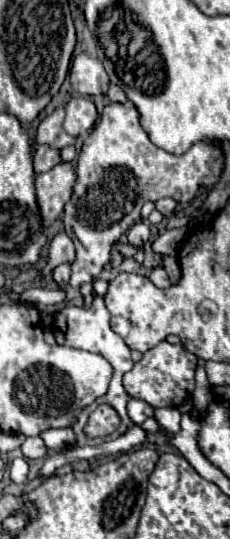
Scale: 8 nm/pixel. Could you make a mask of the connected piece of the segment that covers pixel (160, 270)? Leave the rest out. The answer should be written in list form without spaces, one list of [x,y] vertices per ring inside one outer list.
[[[156,267],[152,273],[150,273],[150,277],[148,277],[156,287],[160,287],[160,289],[166,289],[166,287],[170,287],[170,279],[168,279],[168,275],[166,275],[166,271],[164,271],[164,267]]]

